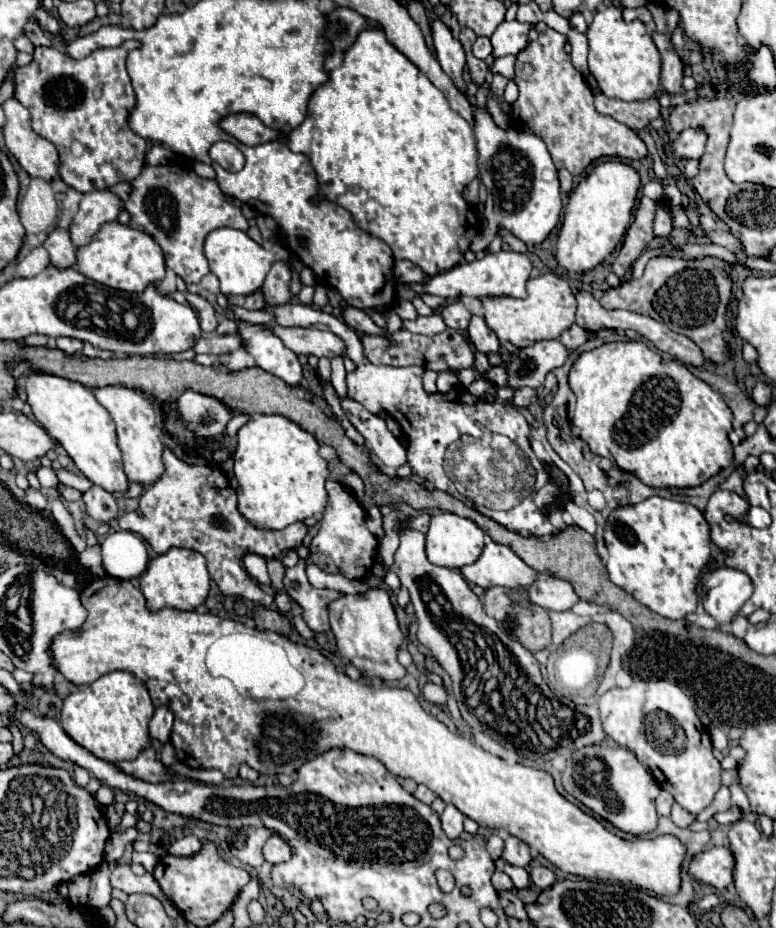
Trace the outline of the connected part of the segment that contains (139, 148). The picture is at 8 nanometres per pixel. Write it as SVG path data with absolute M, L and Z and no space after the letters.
M129 40L117 48L99 48L81 60L75 60L55 48L37 46L33 52L33 60L27 66L19 66L15 70L13 98L29 110L33 130L55 144L61 156L59 174L63 182L77 192L87 194L95 190L105 190L117 182L129 182L139 176L145 164L147 142L141 136L133 134L127 126L127 112L135 104L135 96L125 70L125 58L135 46L139 46L139 42Z

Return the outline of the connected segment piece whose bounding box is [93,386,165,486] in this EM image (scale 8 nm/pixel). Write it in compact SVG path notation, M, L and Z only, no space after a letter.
M105 386L105 388L95 388L93 390L95 398L99 400L101 406L105 406L117 426L117 436L119 436L119 448L123 454L123 466L125 466L125 474L129 482L137 482L141 486L147 484L155 484L155 480L159 480L159 476L163 476L165 468L163 468L163 444L159 440L161 428L157 426L157 414L153 410L153 404L149 402L149 398L145 398L143 394L125 388L125 386Z

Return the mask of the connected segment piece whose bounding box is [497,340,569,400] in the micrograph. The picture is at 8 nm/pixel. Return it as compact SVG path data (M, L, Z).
M541 340L529 348L523 348L519 354L513 354L507 366L509 372L509 386L497 388L499 400L511 400L513 388L531 386L539 388L553 368L563 366L569 352L563 348L559 340Z

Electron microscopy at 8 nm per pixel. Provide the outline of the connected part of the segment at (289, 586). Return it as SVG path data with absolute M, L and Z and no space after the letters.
M299 560L295 568L285 568L285 590L287 594L303 608L303 620L313 632L327 632L329 630L329 618L327 618L327 606L335 598L339 598L339 592L333 590L317 590L309 584L305 576L305 560Z

